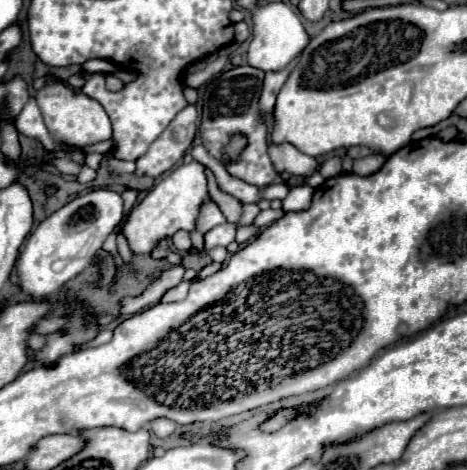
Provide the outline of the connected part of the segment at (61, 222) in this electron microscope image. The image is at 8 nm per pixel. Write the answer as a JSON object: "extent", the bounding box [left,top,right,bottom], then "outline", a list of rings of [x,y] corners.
{"extent":[17,188,123,298],"outline":[[[99,188],[91,190],[85,196],[77,196],[49,218],[45,218],[27,238],[25,248],[17,262],[19,286],[31,298],[45,298],[57,292],[71,278],[81,274],[101,250],[105,238],[119,226],[123,220],[123,198],[121,194]]]}

